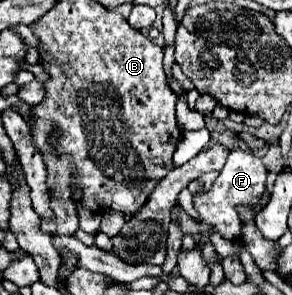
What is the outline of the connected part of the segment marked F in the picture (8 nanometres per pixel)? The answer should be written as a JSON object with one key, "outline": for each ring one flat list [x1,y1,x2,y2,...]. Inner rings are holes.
{"outline":[[232,150,226,166,220,170,218,178,214,180,212,188,204,194,194,196,194,208,200,214,198,220,190,218,188,212,184,212,180,208,180,204,176,204,172,208,172,222,176,222,176,226,182,230,182,234,190,234,196,242,196,246,202,250,202,258,206,260,206,264,212,268,218,262,218,254,216,248,210,240,212,232,218,232,222,238,230,240,230,238,238,238,242,234,242,218,238,212,238,206,248,206,250,210,258,210,260,202,262,202,262,194,266,190,266,168,262,164,262,160,258,156,254,156,252,152,242,152,242,150]]}

